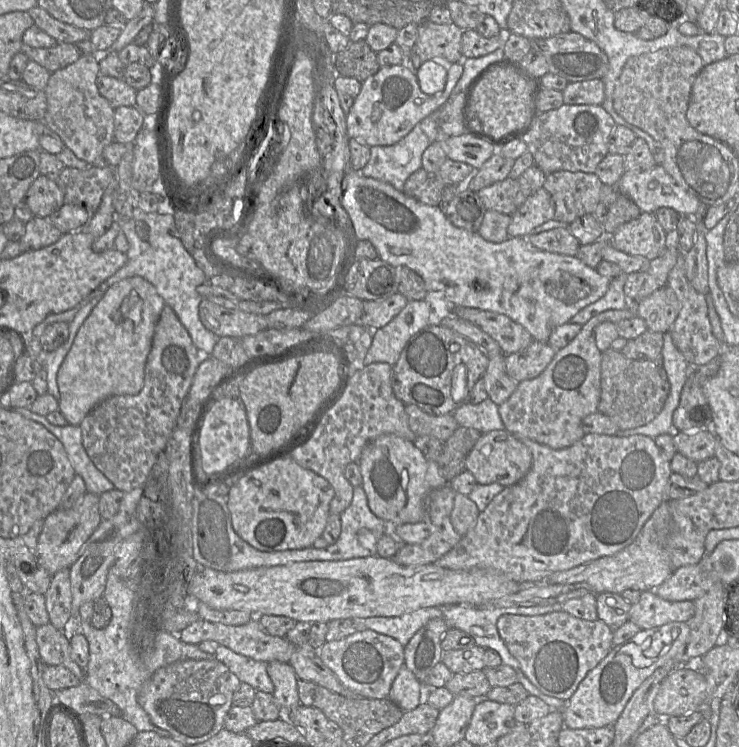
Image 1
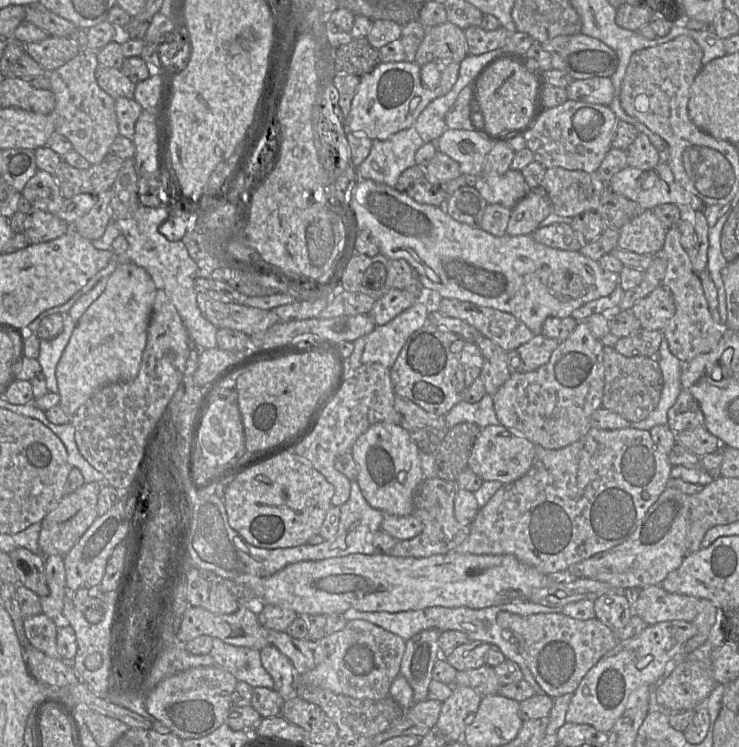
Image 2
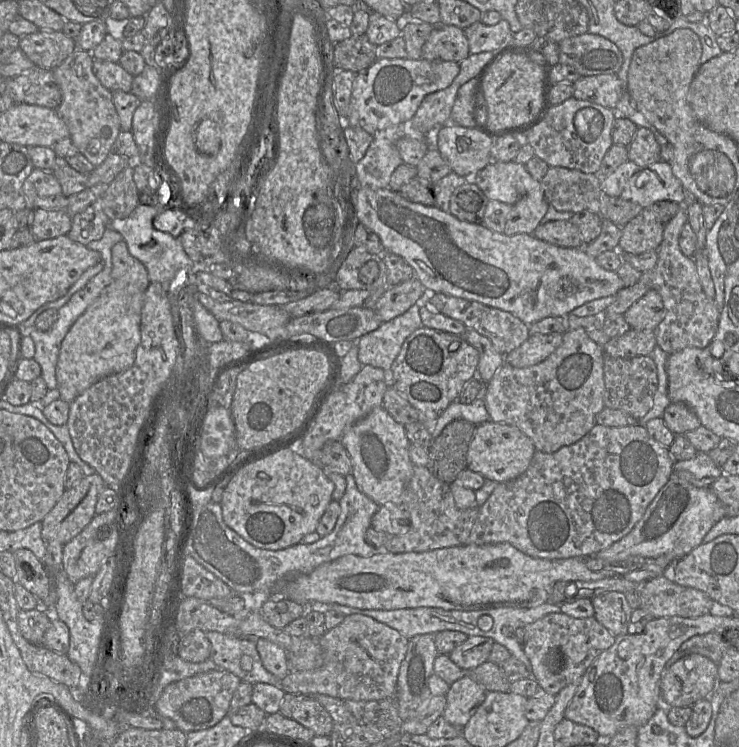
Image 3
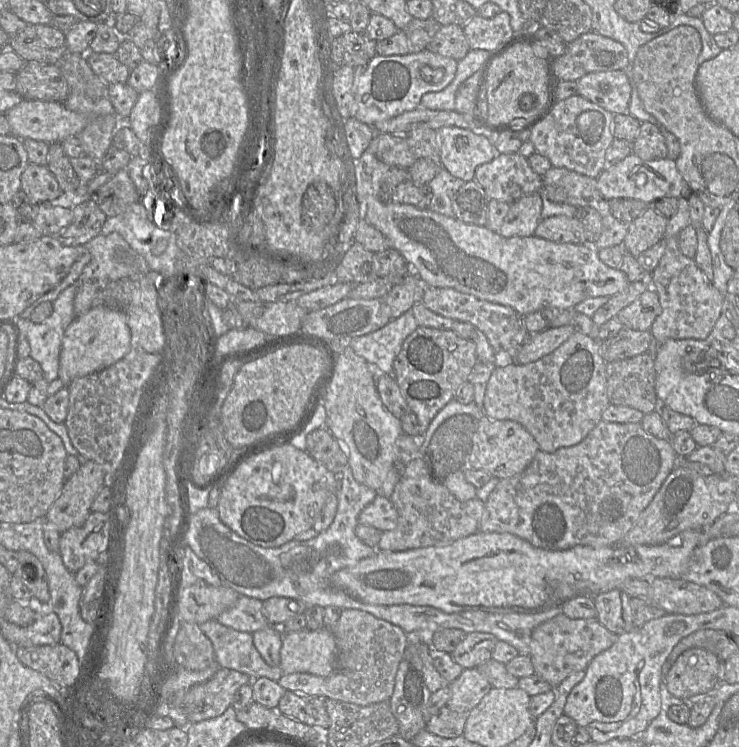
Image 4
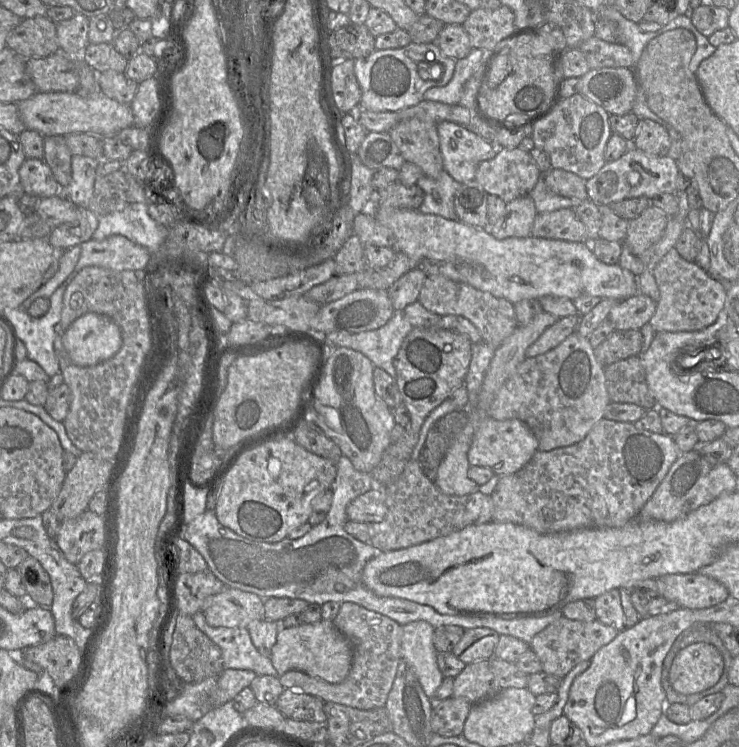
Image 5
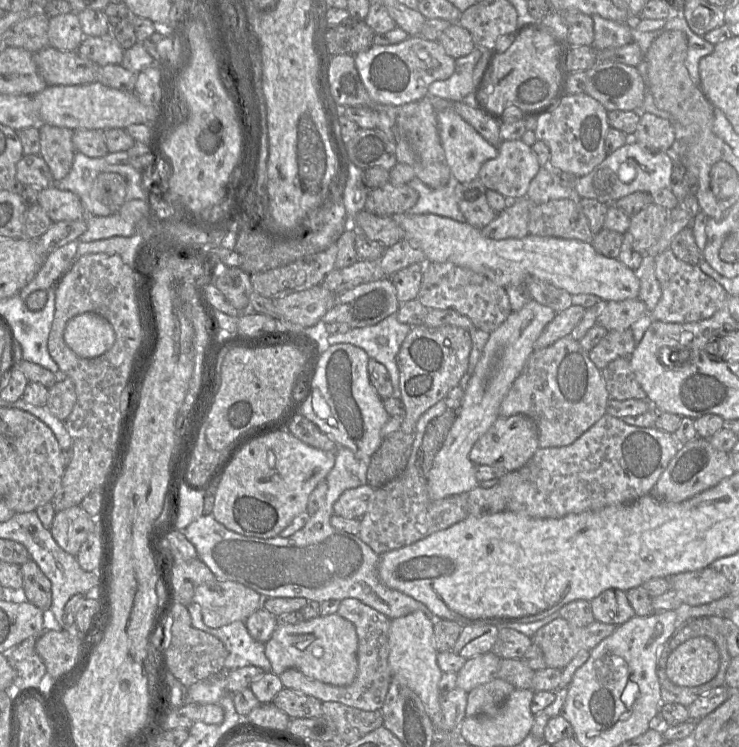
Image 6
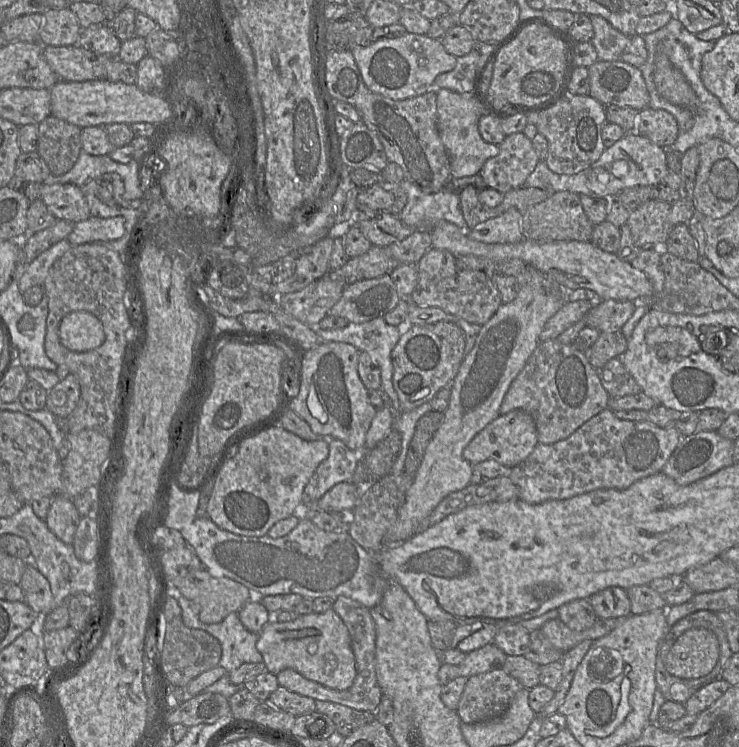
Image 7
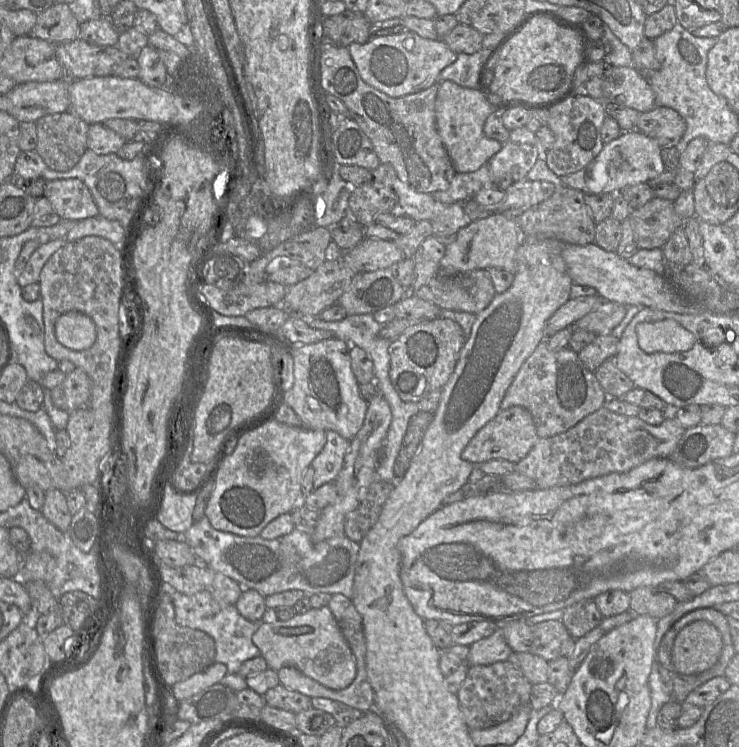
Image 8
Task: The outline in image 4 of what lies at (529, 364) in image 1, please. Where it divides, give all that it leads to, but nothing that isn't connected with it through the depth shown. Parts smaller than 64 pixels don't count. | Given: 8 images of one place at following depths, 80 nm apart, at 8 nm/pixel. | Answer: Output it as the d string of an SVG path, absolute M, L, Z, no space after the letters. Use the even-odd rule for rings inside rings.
M575 325L549 327L536 334L531 334L516 351L514 362L527 364L534 362L558 348L576 331Z

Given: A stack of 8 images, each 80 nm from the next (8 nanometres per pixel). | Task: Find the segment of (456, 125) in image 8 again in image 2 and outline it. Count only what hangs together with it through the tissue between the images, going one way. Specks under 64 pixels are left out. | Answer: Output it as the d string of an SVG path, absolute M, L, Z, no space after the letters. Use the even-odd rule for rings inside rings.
M446 129L436 141L437 150L455 160L461 173L476 178L494 144L474 130Z

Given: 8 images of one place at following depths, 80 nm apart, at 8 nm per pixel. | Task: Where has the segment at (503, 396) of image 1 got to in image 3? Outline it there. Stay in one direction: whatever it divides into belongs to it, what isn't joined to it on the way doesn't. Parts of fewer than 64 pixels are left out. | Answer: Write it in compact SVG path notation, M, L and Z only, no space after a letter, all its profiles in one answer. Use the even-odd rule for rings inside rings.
M472 328L466 329L463 339L479 352L478 377L487 384L495 372L505 363L505 355L498 352L491 341Z

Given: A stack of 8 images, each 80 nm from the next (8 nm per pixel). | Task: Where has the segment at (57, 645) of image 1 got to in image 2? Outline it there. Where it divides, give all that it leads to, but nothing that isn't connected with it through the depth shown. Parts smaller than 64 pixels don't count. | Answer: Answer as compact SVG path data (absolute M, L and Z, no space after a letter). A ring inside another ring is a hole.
M43 612L31 617L26 617L23 622L24 632L36 649L42 651L51 658L64 660L64 663L74 670L73 659L66 659L57 650L57 623L45 615Z

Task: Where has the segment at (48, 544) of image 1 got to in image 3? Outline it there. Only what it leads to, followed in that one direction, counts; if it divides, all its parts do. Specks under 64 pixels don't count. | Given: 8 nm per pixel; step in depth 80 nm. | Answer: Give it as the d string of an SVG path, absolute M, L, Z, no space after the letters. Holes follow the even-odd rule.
M96 472L83 476L69 489L42 520L42 539L45 543L59 541L65 545L77 536L96 515L98 495L106 486Z

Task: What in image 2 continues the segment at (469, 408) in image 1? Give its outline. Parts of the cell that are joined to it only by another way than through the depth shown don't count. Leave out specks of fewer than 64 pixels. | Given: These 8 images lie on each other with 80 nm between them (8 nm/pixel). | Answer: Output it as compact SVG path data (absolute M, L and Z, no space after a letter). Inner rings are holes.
M487 393L476 403L461 401L444 415L448 428L456 424L468 422L478 425L481 429L489 425L499 425L493 405L492 396Z

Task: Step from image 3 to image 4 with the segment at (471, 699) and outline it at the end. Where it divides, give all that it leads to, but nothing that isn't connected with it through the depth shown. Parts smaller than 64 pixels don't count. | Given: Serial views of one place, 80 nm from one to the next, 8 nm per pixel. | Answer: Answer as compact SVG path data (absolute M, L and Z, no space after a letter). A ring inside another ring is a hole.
M478 668L464 669L460 676L450 683L451 698L447 706L455 712L469 713L493 688Z

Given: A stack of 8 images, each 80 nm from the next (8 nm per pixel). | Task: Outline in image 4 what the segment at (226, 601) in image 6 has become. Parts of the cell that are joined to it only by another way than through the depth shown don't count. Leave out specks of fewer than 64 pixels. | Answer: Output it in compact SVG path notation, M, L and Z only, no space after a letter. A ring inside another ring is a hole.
M240 595L234 605L222 612L216 620L224 626L248 633L272 626L263 613L263 602L244 595Z

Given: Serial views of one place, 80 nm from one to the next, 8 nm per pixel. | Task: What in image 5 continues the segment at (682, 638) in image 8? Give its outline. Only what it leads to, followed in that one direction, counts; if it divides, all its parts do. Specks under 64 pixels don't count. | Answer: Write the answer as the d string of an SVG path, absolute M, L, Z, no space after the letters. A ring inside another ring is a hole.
M697 642L677 653L669 670L669 682L678 693L696 694L713 687L723 671L720 652L709 643Z

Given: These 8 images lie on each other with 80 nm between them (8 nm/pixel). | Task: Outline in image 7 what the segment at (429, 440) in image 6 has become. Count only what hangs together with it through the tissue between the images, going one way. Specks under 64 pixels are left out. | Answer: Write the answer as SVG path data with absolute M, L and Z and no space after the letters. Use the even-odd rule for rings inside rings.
M431 410L417 422L404 462L404 472L415 476L424 457L425 450L436 431L442 425L444 412Z

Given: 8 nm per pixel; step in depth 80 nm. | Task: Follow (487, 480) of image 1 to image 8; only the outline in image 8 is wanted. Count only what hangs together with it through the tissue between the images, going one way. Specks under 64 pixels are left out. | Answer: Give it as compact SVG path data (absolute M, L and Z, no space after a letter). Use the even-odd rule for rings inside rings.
M520 406L501 409L484 425L461 452L461 459L478 464L491 459L503 459L514 464L523 459L535 445L539 437L532 415Z

